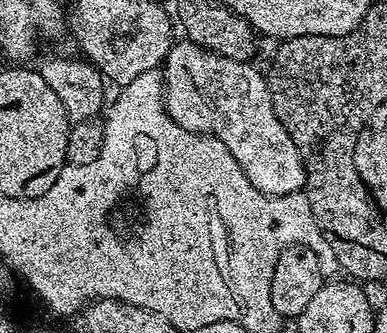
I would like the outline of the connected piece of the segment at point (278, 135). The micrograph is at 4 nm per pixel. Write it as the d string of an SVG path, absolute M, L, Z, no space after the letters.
M188 40L174 41L169 55L163 63L165 93L169 115L180 126L185 126L194 132L208 132L220 139L235 156L239 168L264 194L295 194L305 184L305 162L297 147L297 141L289 134L285 123L279 120L275 112L273 97L269 91L269 79L253 67L254 63L239 58L229 58L207 46Z

